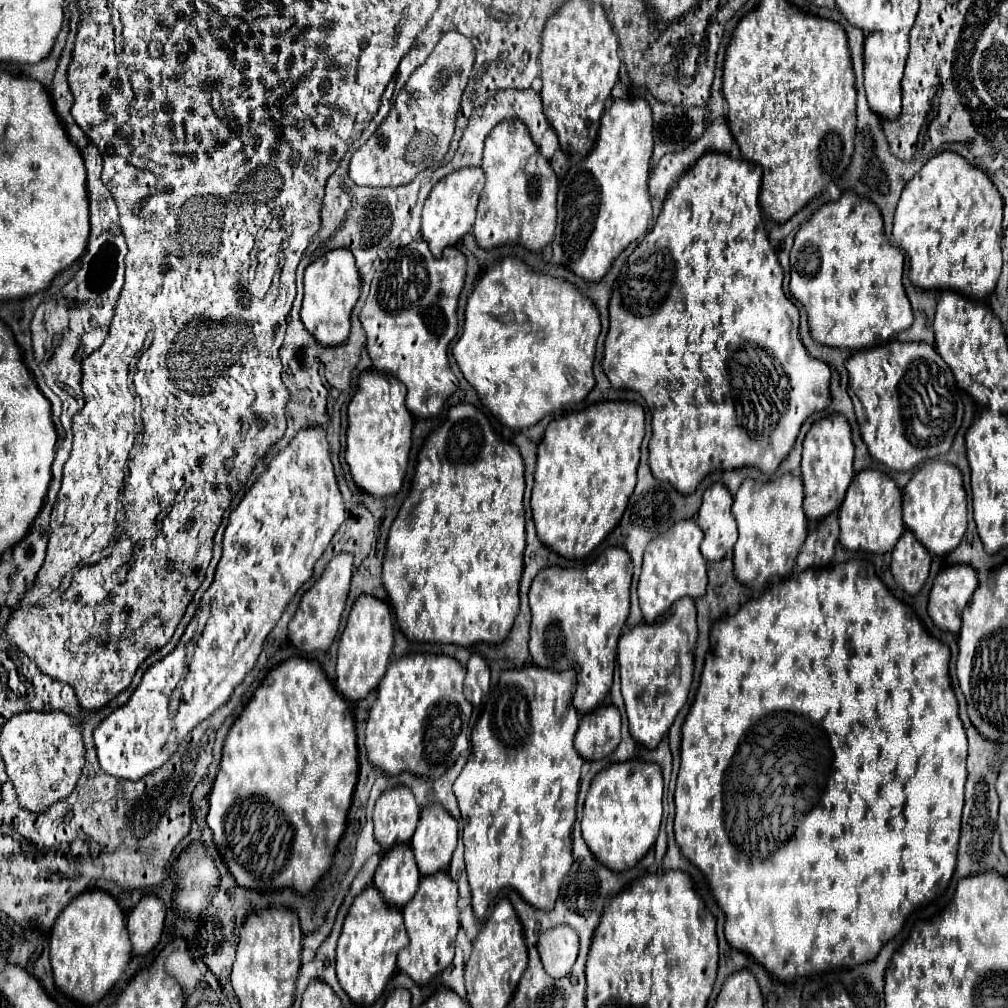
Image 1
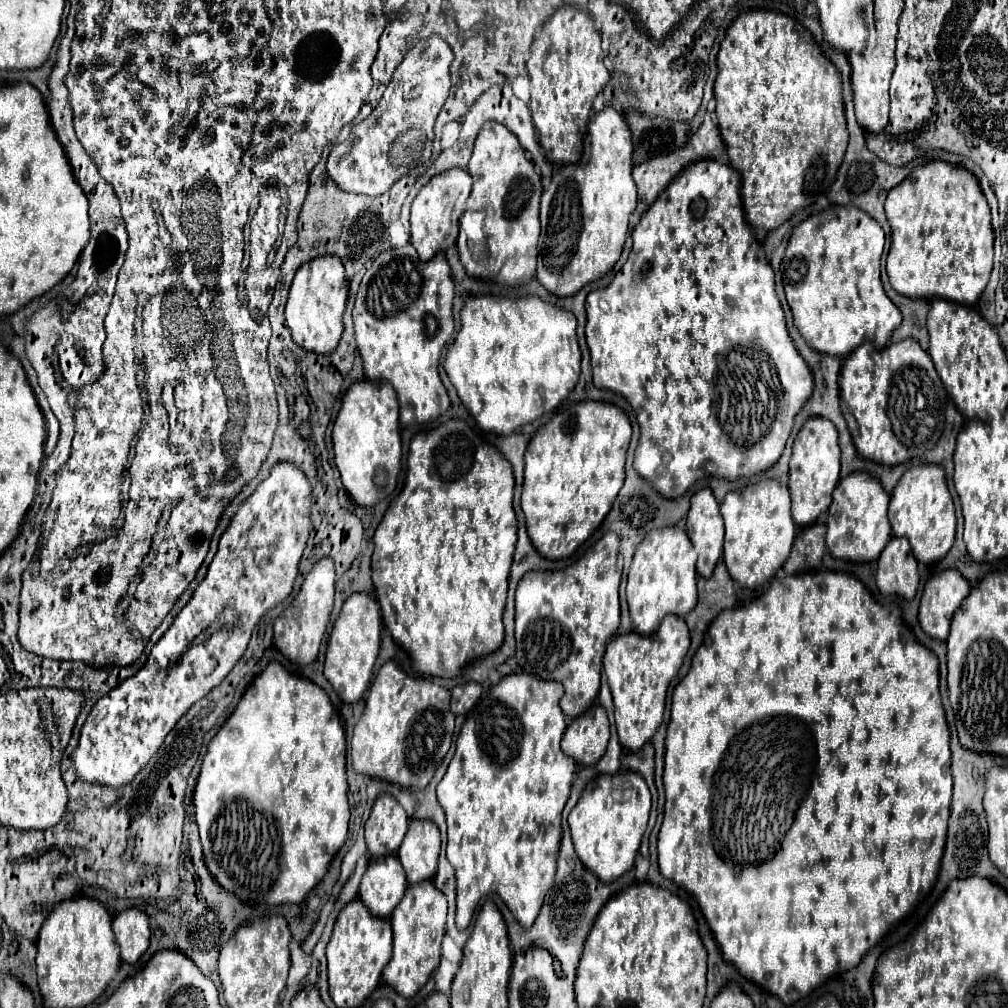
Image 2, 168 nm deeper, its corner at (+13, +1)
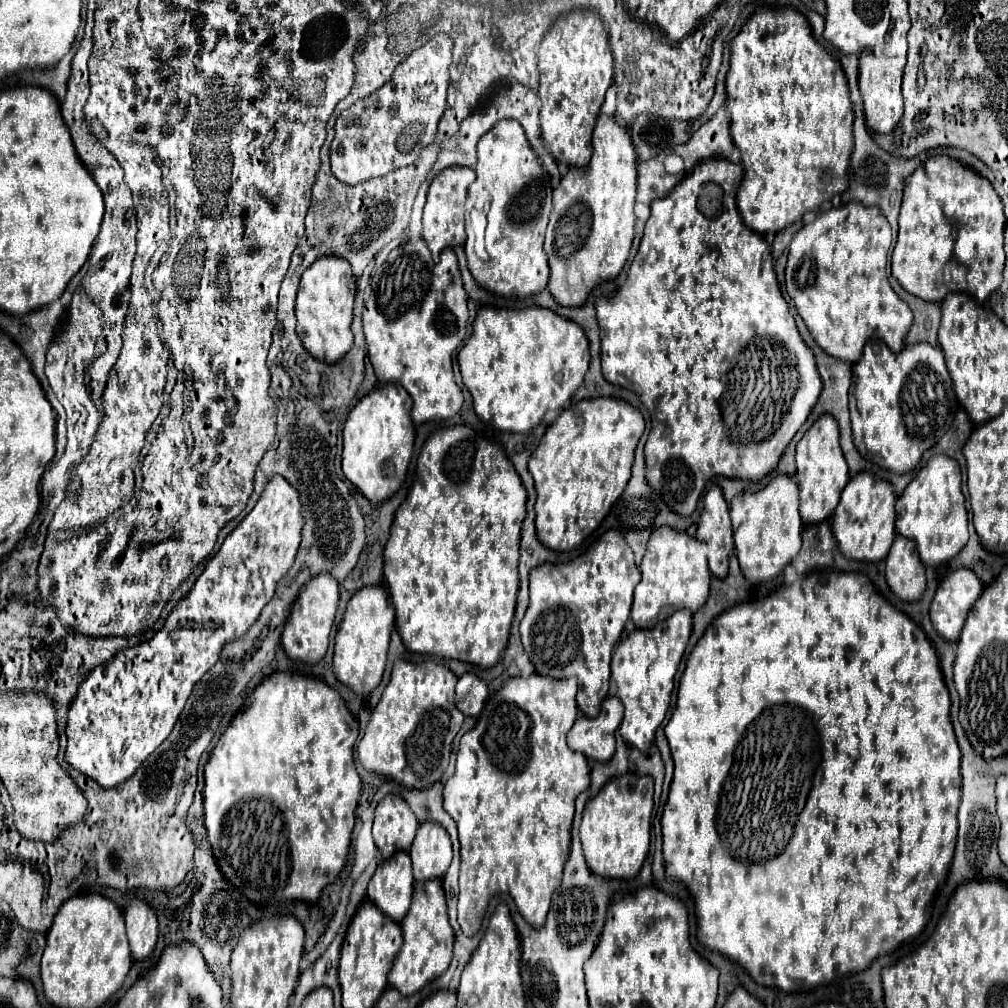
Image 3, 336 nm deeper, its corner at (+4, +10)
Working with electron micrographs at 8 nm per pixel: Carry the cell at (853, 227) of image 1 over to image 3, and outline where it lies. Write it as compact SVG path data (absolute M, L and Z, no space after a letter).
M847 203L839 209L821 213L813 223L795 233L785 267L787 293L793 299L799 315L803 317L811 337L827 355L855 363L861 357L865 341L871 337L885 341L893 353L899 353L903 349L903 339L911 329L913 313L889 285L885 271L889 247L891 227L887 219L879 213L879 209L857 203Z

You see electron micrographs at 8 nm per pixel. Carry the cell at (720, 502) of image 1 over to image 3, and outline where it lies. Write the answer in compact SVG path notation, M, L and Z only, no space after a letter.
M713 485L705 495L697 539L709 545L709 569L717 579L723 579L729 567L729 553L733 551L733 529L729 503L719 485Z

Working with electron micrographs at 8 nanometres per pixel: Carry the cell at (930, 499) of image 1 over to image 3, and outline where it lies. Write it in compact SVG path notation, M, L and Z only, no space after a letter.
M935 455L905 487L903 495L895 503L895 513L897 533L917 543L917 551L925 567L937 567L951 561L969 539L959 463L947 455Z

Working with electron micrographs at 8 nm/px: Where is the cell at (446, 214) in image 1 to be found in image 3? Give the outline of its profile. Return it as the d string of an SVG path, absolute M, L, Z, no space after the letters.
M447 167L439 173L427 193L427 203L423 209L423 239L437 259L439 253L447 247L457 247L465 243L465 201L469 183L475 181L475 171L471 167Z

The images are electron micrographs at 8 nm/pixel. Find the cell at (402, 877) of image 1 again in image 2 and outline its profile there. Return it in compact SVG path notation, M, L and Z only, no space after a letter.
M388 854L370 860L362 876L358 896L362 898L362 902L366 902L372 914L378 914L380 918L390 918L394 906L398 906L398 902L402 900L406 886L406 874L402 870L402 864L398 862L398 856Z

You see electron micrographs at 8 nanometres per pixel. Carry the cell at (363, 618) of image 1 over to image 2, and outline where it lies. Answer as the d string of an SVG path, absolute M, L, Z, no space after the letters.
M362 592L352 594L344 602L338 620L334 622L334 630L328 640L326 662L324 662L324 676L344 702L360 700L360 696L370 686L372 668L380 650L380 630L382 630L382 616L378 602Z

